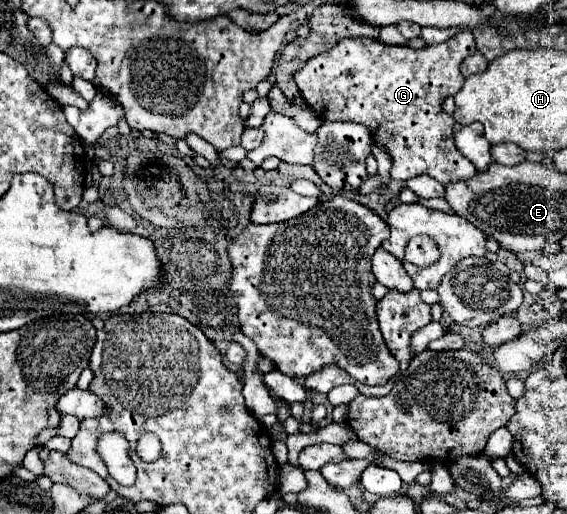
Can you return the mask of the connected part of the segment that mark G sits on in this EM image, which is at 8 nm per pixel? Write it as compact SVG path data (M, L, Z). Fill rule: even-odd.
M469 30L457 32L449 40L425 46L425 48L411 48L411 46L387 46L373 38L343 38L331 50L313 56L297 74L295 82L301 90L305 102L313 108L313 112L321 120L353 120L361 122L371 130L371 136L381 142L393 158L391 176L397 180L409 180L419 174L429 174L441 184L465 180L477 174L473 164L457 150L453 142L453 116L443 112L441 100L453 96L465 82L463 74L459 72L461 62L475 54L475 38Z

